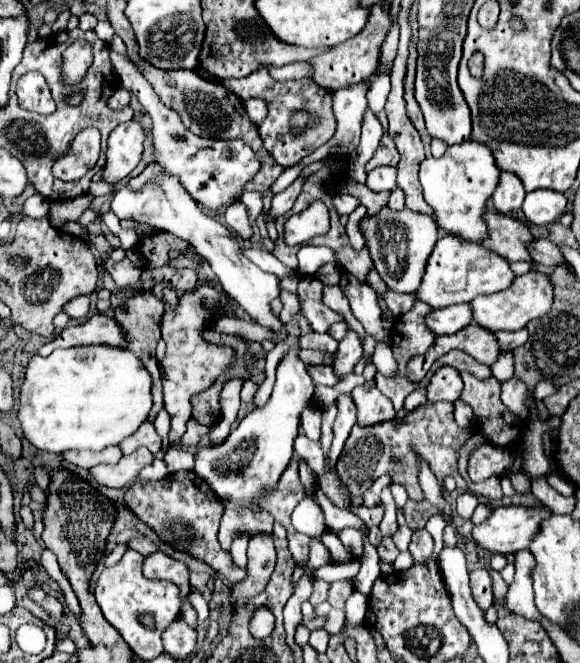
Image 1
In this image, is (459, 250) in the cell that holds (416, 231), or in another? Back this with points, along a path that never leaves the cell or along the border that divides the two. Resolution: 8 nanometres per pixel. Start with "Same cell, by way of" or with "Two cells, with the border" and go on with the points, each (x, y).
Two cells, with the border (387, 288), (400, 293), (413, 293), (416, 292), (416, 289), (420, 288), (428, 257), (434, 250), (441, 232)

